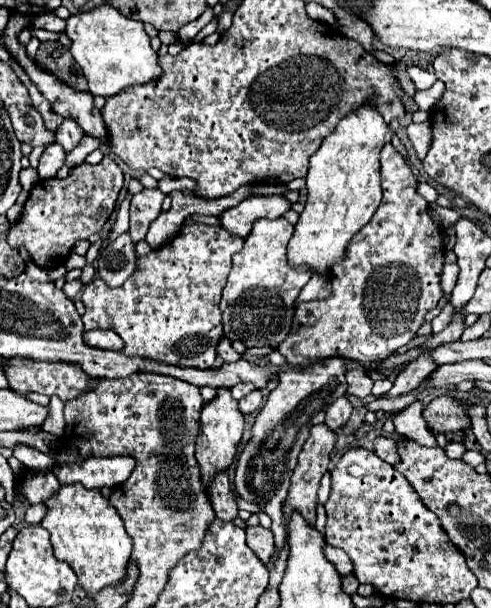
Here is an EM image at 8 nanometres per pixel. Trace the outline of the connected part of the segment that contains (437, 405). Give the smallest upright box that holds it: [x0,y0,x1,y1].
[423,396,471,434]

